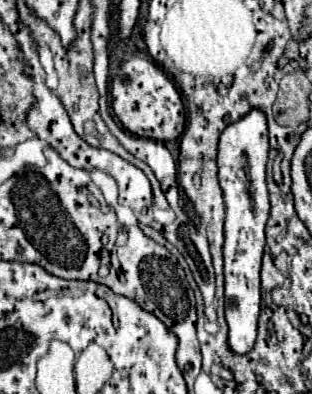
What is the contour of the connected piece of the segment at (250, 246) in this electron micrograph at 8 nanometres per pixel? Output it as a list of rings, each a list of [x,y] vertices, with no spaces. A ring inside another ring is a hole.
[[[251,110],[239,122],[229,124],[218,142],[218,180],[225,198],[225,320],[229,326],[229,350],[243,356],[253,350],[257,318],[261,311],[261,256],[265,246],[265,222],[269,218],[269,192],[265,164],[269,152],[267,120],[263,112]]]

